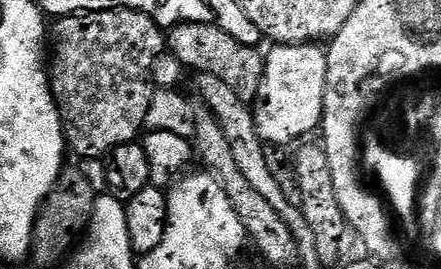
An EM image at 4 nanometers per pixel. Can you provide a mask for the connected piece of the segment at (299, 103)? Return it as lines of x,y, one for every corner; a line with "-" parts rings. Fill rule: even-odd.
316,43
305,45
279,45
273,46
270,53
267,52
265,73
262,76
261,85
258,88
258,100
254,105
254,122
257,124
258,137
272,147
288,145
292,141
301,140
302,136
310,131
314,132
321,124
323,113
324,91
326,89
327,57
325,50

